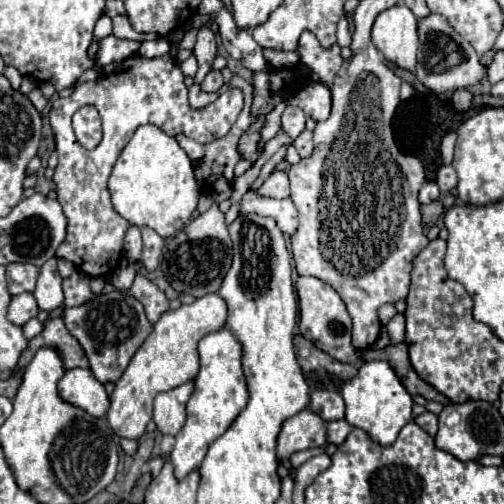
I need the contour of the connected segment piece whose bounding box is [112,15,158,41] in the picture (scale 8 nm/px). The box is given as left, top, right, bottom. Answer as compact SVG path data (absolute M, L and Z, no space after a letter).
M118 15L112 19L114 23L114 33L118 39L126 37L126 39L136 39L136 41L144 41L144 39L156 39L158 37L157 33L137 33L132 31L132 25L130 21L124 17L124 15Z

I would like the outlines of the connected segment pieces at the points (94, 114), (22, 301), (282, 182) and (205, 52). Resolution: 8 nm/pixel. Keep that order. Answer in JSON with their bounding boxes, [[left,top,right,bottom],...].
[[72,107,102,149],[8,293,38,325],[260,171,290,199],[194,25,218,83]]

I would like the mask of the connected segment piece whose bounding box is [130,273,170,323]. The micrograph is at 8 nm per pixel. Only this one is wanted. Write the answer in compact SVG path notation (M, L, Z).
M142 273L136 275L136 279L130 287L130 293L144 305L146 317L152 323L156 323L160 319L160 315L170 309L170 299L164 295L164 291Z

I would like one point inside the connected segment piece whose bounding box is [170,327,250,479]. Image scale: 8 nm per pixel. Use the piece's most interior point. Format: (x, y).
(221, 393)

